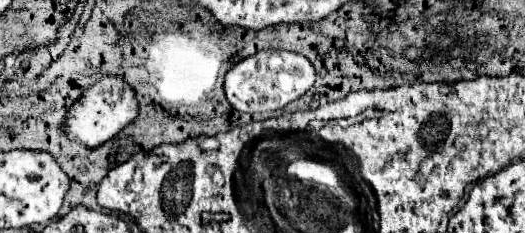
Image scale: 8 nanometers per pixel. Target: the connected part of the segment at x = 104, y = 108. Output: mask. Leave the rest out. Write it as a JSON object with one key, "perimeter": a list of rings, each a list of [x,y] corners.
{"perimeter":[[[107,80],[107,84],[93,84],[83,92],[79,102],[69,110],[67,116],[67,134],[73,140],[79,140],[87,146],[99,146],[111,140],[121,128],[125,128],[137,116],[137,100],[129,86],[123,86],[121,96],[115,96],[115,80]]]}

